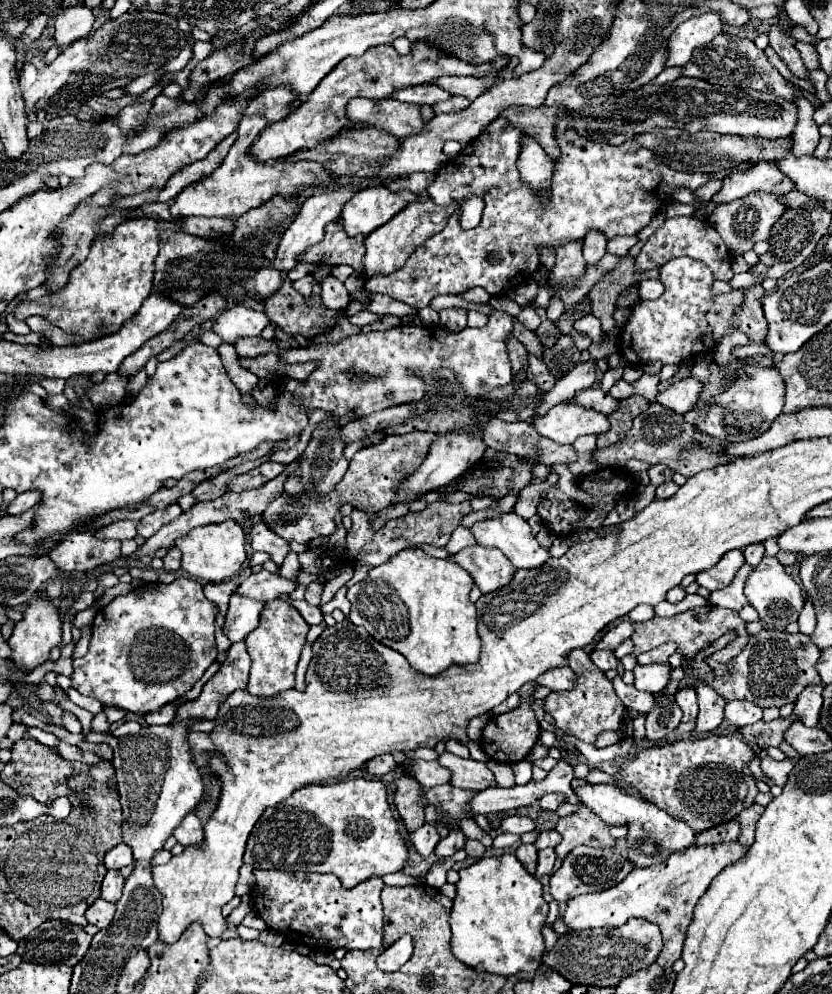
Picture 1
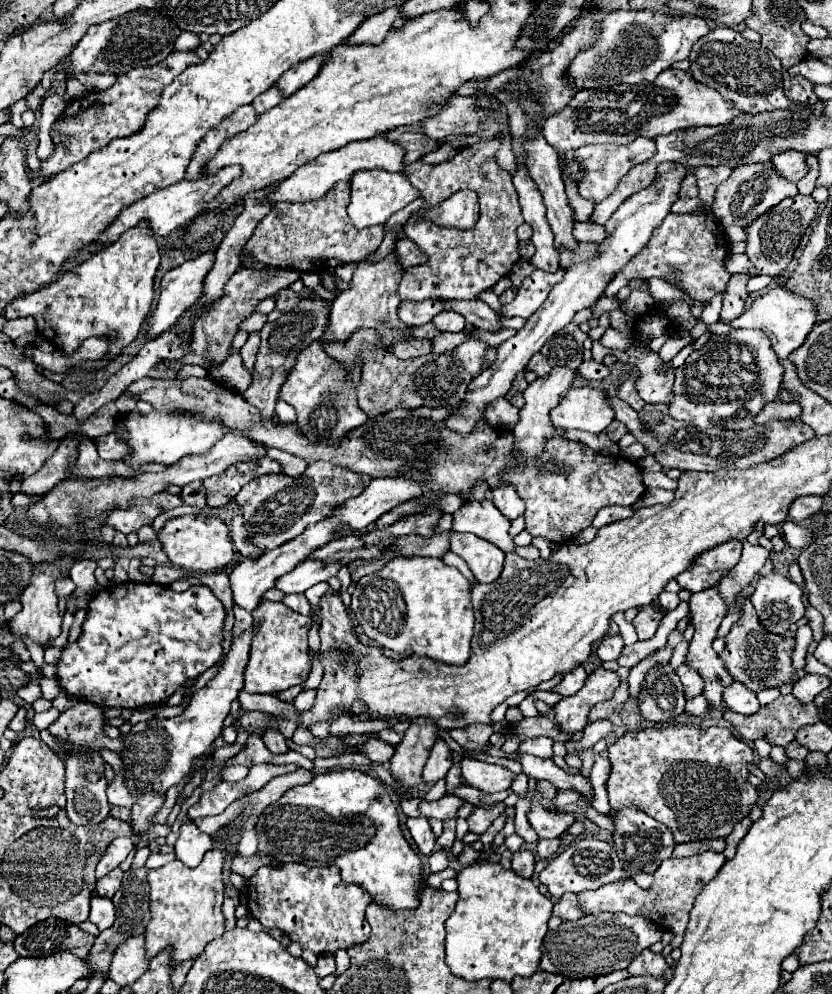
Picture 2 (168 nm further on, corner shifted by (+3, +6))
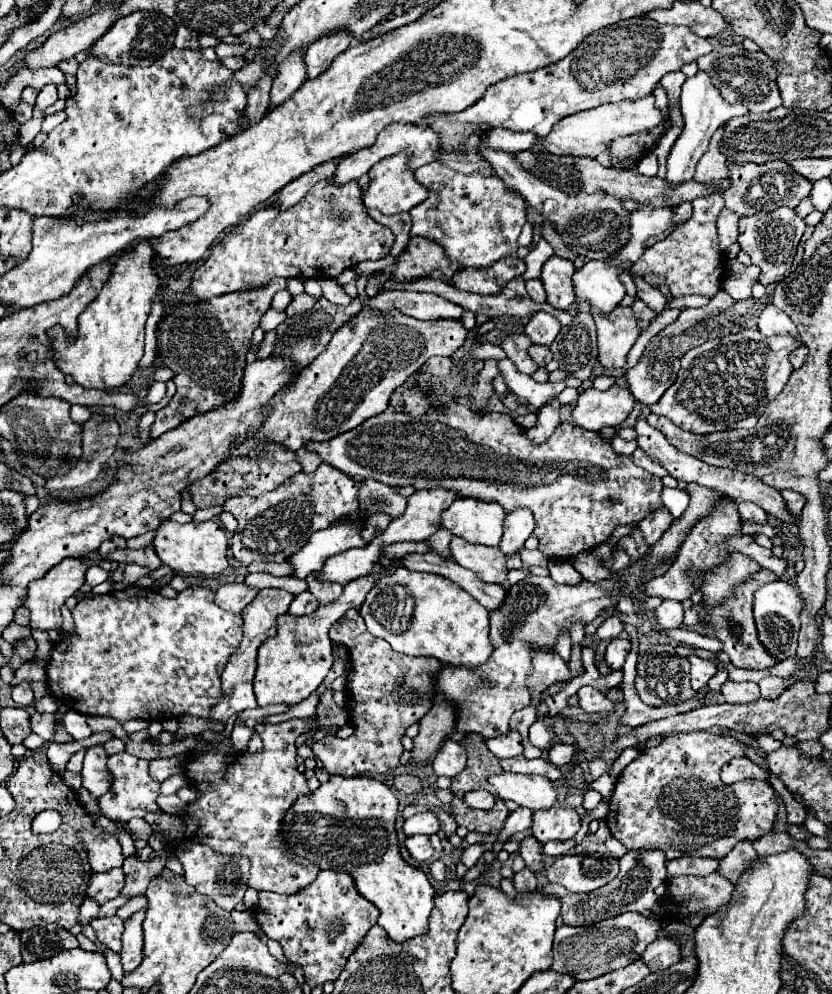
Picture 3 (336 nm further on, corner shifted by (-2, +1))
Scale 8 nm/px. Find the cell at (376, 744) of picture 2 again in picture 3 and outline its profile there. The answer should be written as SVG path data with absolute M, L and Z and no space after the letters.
M350 609L346 619L348 623L344 625L332 625L330 639L344 643L350 649L350 665L354 673L348 679L350 691L346 707L350 711L350 721L356 725L356 731L348 739L327 734L312 745L312 751L330 775L354 777L390 773L400 765L398 759L404 751L400 739L404 737L406 727L414 721L420 721L436 697L434 673L442 667L442 663L432 657L410 657L396 653L384 639L378 639L366 631L358 609Z

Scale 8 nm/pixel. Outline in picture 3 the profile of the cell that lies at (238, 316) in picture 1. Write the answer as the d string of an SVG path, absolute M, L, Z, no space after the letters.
M284 289L284 291L280 291L280 293L274 295L274 299L272 299L272 309L276 309L276 311L284 311L284 309L288 307L290 301L292 301L292 297L290 297L290 293Z

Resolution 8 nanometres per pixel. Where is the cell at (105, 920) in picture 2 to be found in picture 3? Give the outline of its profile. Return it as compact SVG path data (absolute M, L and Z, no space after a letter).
M112 915L112 917L94 917L92 919L92 929L96 931L98 939L112 951L120 951L122 943L120 943L120 937L124 933L124 921L118 917L118 915Z

